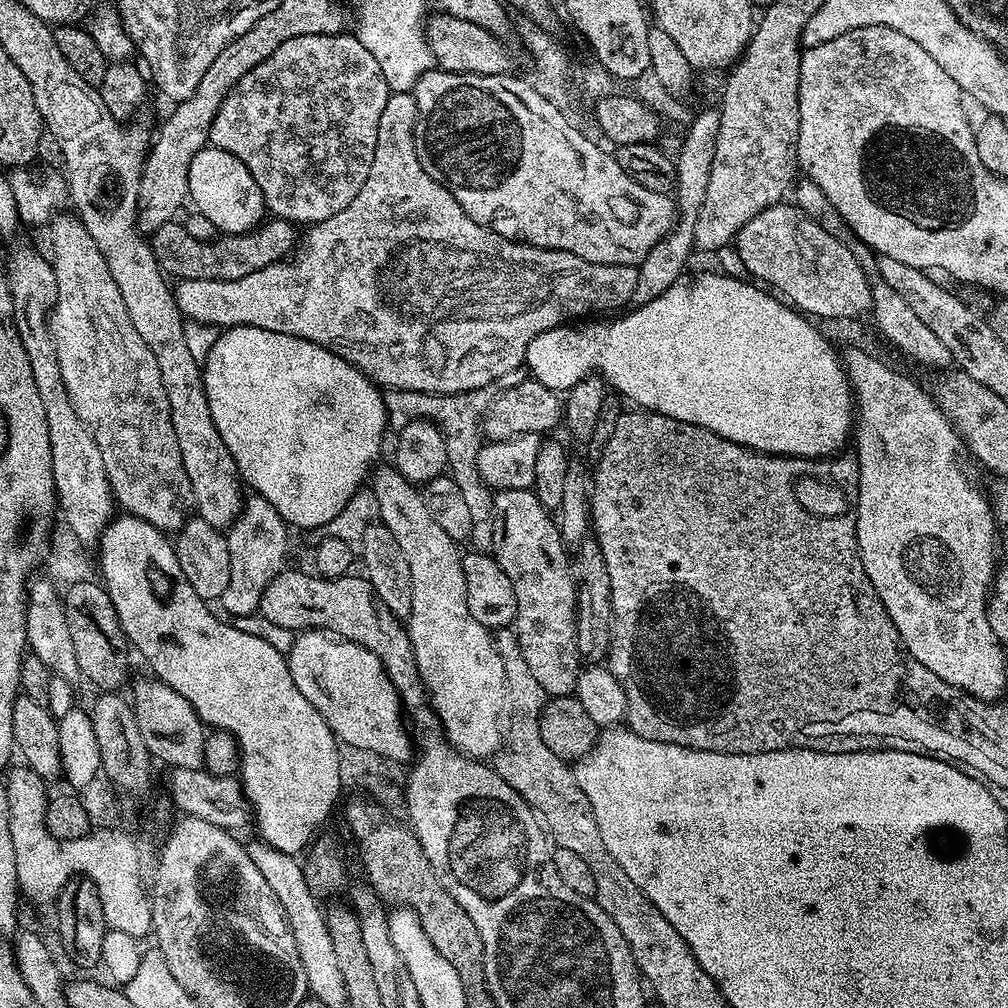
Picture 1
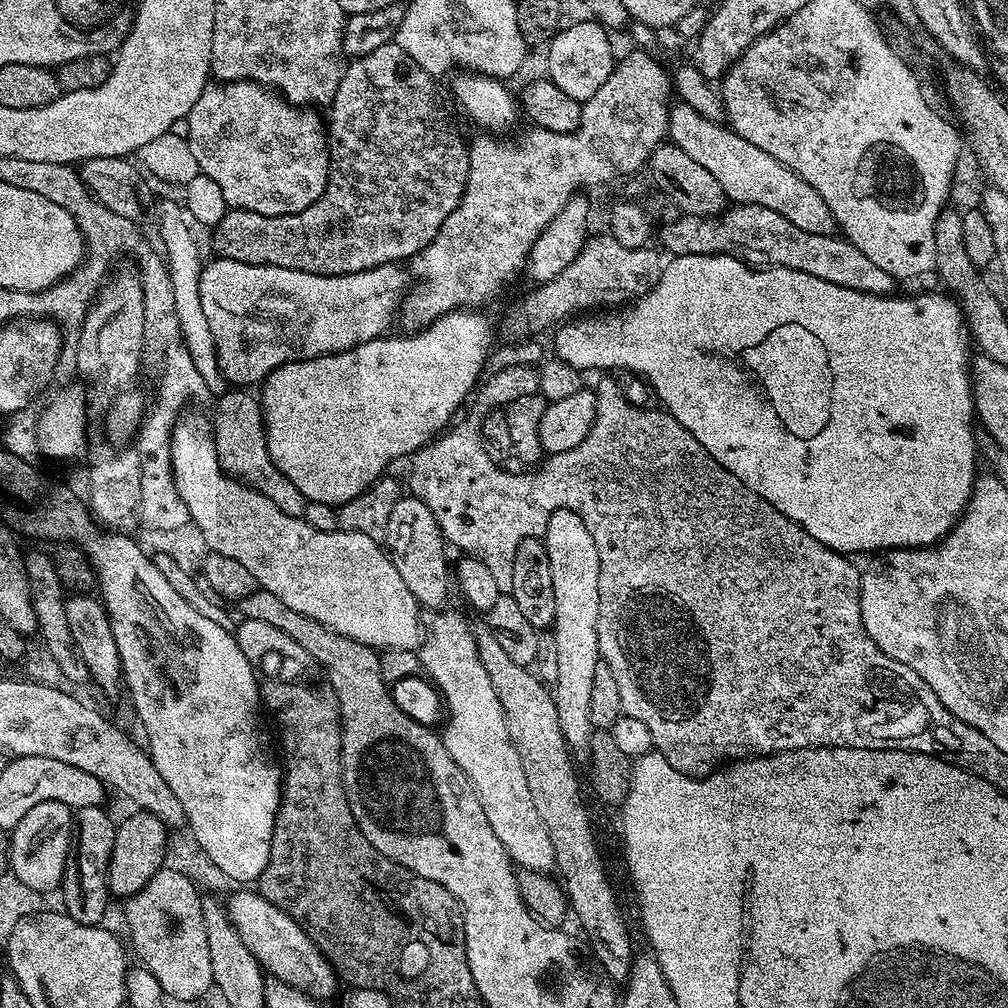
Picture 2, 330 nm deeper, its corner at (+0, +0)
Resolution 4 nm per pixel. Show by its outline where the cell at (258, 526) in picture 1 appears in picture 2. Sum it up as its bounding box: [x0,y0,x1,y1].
[210,390,306,517]

